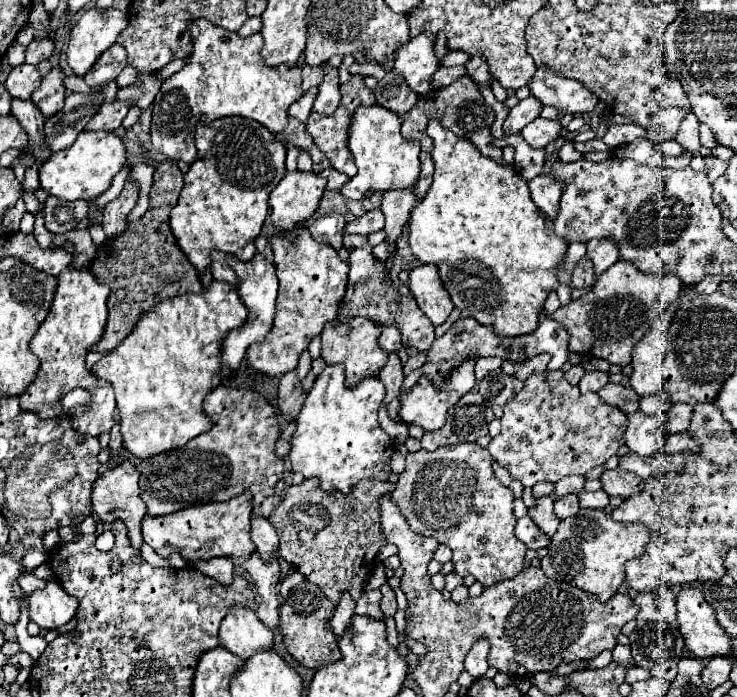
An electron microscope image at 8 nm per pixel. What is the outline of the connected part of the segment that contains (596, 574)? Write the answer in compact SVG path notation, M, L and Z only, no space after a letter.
M582 509L582 513L560 521L548 547L550 553L542 559L542 571L608 601L624 581L624 563L640 557L648 541L650 533L642 523L618 523L600 509Z

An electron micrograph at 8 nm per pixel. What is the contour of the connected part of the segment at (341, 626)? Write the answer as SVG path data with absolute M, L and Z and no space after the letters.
M344 593L340 599L340 605L334 611L334 617L330 621L334 635L344 637L346 629L352 627L352 617L354 617L354 609L356 609L356 601L350 597L350 593Z

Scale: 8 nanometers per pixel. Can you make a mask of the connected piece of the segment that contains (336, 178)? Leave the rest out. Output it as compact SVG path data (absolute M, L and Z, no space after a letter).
M332 167L330 169L324 169L322 171L322 177L328 181L328 189L340 189L346 181L348 181L348 177L346 175L342 175L342 173L338 173L338 171L334 171Z

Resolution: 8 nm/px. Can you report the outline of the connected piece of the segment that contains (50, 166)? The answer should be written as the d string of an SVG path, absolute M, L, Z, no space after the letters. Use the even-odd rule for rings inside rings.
M82 131L72 147L58 151L40 167L42 189L58 199L76 201L76 199L96 199L112 183L114 175L124 167L128 159L126 145L116 133L106 131Z

